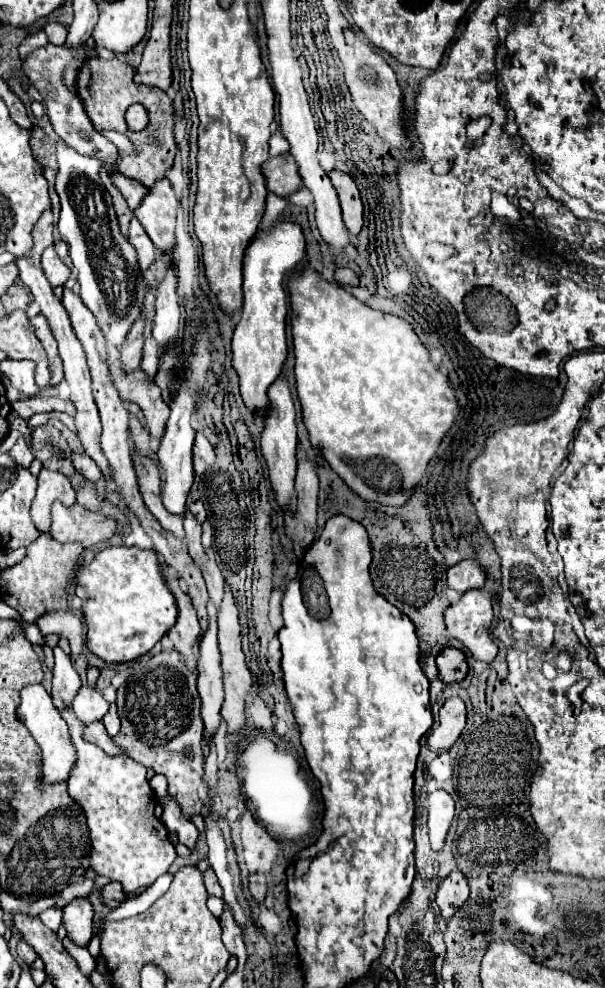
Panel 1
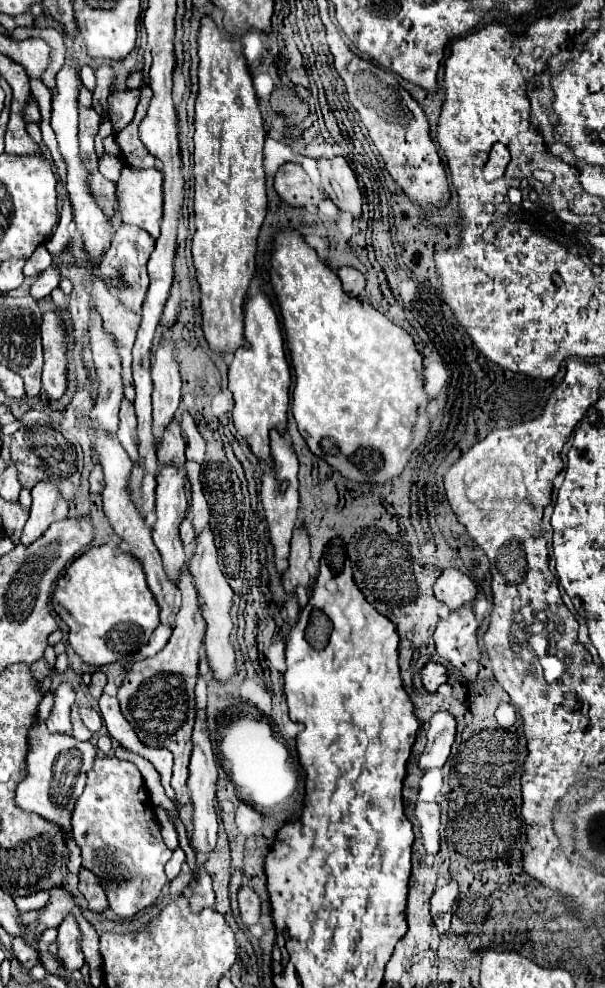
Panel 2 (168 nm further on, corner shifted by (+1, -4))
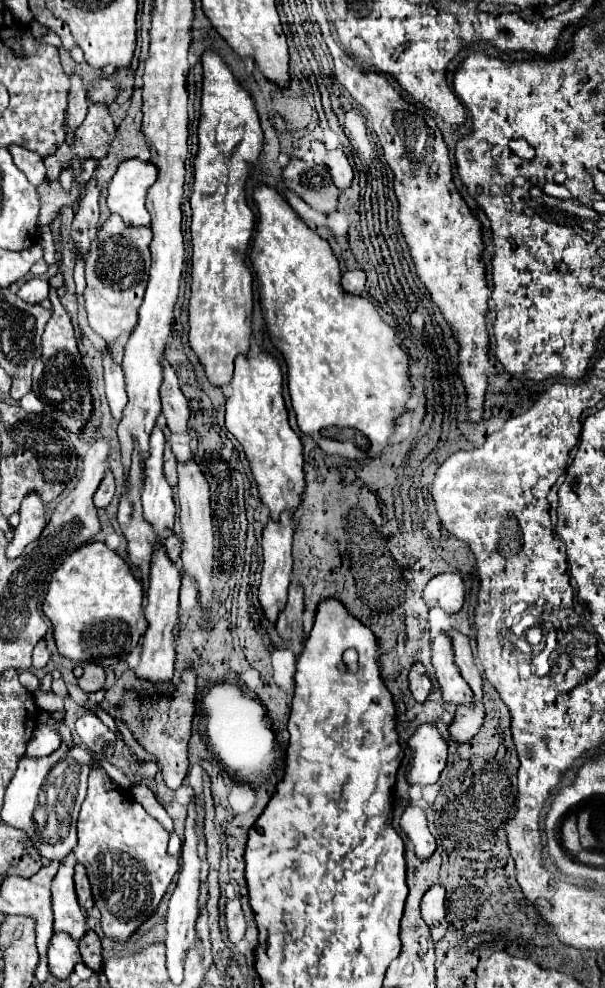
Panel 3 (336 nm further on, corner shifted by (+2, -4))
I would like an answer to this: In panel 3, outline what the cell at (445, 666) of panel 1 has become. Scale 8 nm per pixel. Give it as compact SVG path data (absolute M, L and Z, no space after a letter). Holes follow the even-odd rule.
M420 663L410 669L410 691L418 703L424 703L432 691L432 681L426 677L426 669Z

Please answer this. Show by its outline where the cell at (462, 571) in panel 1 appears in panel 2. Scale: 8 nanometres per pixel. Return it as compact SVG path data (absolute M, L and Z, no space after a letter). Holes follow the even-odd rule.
M445 569L435 583L435 597L449 605L449 609L459 609L471 603L477 595L477 585L471 577L459 569Z

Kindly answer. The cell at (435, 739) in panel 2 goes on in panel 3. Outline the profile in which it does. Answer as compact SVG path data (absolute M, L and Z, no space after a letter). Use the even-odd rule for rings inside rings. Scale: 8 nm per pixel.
M420 725L416 733L408 739L412 749L412 767L408 773L408 783L414 785L432 785L438 781L444 765L448 745L432 725Z

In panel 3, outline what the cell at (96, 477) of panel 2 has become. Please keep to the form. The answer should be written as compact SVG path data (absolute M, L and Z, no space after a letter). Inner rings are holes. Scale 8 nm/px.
M108 471L108 473L104 475L104 479L102 479L98 491L94 493L94 507L96 507L96 509L106 509L106 507L110 505L110 501L112 501L112 495L114 495L114 477L112 477L112 473Z

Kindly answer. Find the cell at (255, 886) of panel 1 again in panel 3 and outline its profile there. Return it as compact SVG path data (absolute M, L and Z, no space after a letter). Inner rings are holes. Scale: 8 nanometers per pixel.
M238 899L228 901L226 909L224 909L224 915L226 915L228 939L230 939L232 945L236 945L244 937L244 931L246 931L246 921L244 921L244 913L242 913L240 901Z

